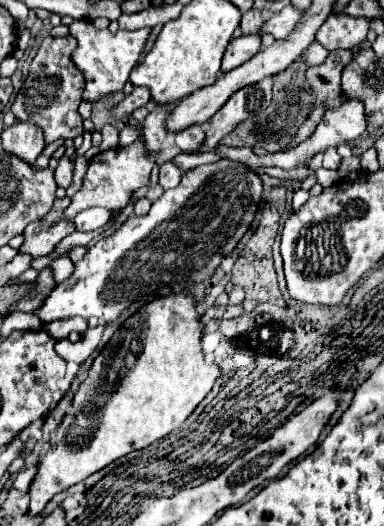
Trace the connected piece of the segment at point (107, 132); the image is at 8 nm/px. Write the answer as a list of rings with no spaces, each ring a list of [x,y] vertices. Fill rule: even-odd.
[[[111,124],[103,126],[101,130],[103,134],[103,142],[101,142],[101,150],[111,150],[111,148],[117,148],[117,136],[119,136],[119,130]]]

